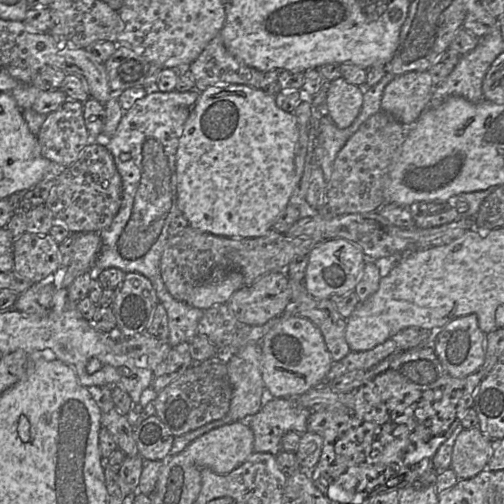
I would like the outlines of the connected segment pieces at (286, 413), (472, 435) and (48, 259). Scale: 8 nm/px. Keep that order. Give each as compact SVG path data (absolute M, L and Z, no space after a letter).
M274 398L263 405L258 413L246 416L240 422L254 433L253 451L277 456L281 440L288 432L304 434L312 412L296 399Z
M478 427L463 429L453 445L450 468L459 480L469 479L487 469L491 456L491 438Z
M25 232L13 242L14 267L20 275L37 283L60 267L59 244L50 235Z

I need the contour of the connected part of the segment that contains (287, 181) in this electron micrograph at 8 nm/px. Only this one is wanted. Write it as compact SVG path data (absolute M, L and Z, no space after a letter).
M215 84L200 92L200 96L185 122L176 152L177 207L188 220L189 226L202 232L228 238L257 238L268 234L289 204L295 187L295 155L298 141L297 117L293 112L286 112L278 107L276 96L267 93L265 89L243 84Z

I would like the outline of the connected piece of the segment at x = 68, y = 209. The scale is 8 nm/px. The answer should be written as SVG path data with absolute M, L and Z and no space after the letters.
M87 145L79 158L54 180L45 205L71 233L99 233L112 223L122 202L122 182L113 155L105 145Z

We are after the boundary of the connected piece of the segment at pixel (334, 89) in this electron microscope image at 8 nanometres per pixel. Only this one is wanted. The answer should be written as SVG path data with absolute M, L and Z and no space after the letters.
M342 76L328 83L325 110L339 128L349 127L359 115L364 87L348 83Z

